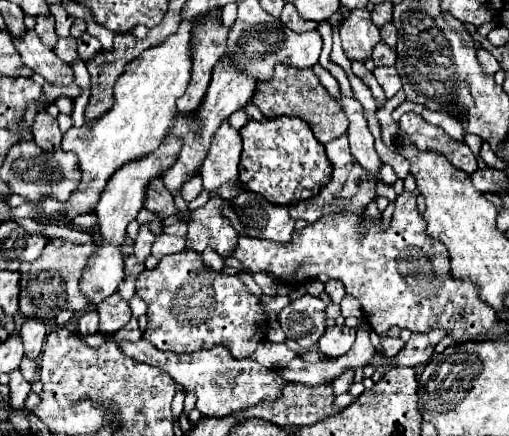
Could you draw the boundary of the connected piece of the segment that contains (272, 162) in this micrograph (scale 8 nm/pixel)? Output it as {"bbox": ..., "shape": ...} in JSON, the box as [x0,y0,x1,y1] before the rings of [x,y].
{"bbox":[239,116,333,206],"shape":[[[291,116],[277,120],[263,118],[261,122],[247,122],[239,132],[243,138],[239,180],[265,200],[283,206],[303,202],[317,194],[327,180],[331,180],[333,168],[327,160],[325,148],[319,140],[315,140],[311,128],[303,120]]]}

